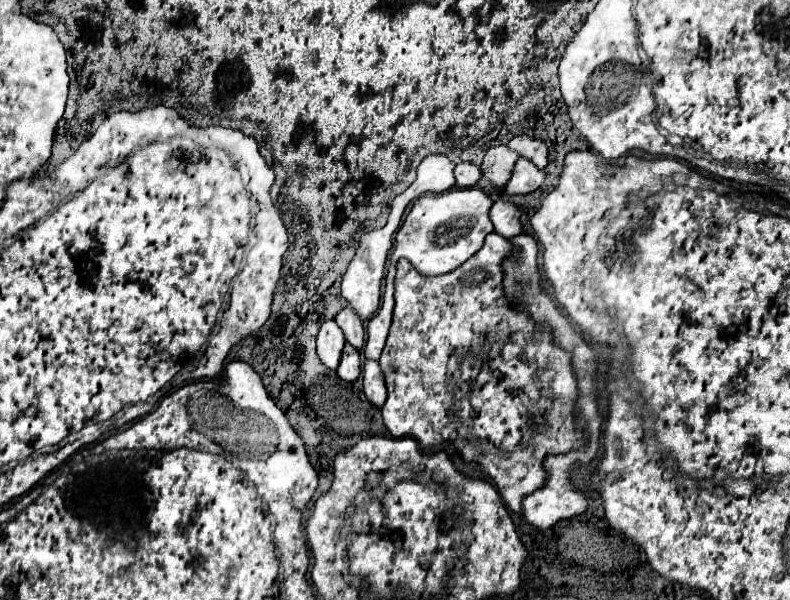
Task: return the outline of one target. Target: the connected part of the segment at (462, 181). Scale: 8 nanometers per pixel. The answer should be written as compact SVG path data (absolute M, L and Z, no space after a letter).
M458 164L454 168L454 178L456 178L456 186L458 188L470 188L480 180L480 168L474 164Z

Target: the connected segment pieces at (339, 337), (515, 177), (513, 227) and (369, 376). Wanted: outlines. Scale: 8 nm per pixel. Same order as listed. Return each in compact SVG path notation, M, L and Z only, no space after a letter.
M326 320L320 326L320 332L316 336L316 350L318 350L318 356L328 370L336 370L344 342L346 342L344 334L338 328L338 324L334 324L334 320Z
M518 158L518 164L514 164L514 172L504 186L504 194L516 196L516 194L528 194L540 188L544 182L544 170L538 170L530 160Z
M504 200L494 202L494 206L490 210L490 220L494 224L494 232L498 232L500 236L512 238L522 232L520 210L510 202L504 202Z
M366 360L364 364L364 394L374 406L382 406L386 400L386 386L384 386L384 376L380 372L378 362Z

